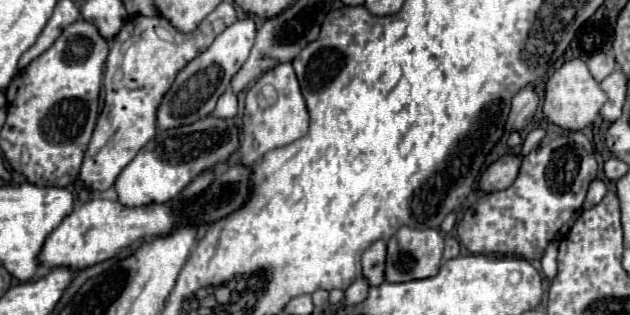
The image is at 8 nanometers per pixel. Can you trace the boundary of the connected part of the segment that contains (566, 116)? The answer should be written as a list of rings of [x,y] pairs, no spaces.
[[[571,59],[551,75],[547,89],[545,89],[543,113],[549,123],[555,123],[563,129],[579,131],[579,129],[585,129],[595,123],[605,101],[607,101],[607,93],[603,93],[599,81],[593,79],[587,63],[581,59]]]

